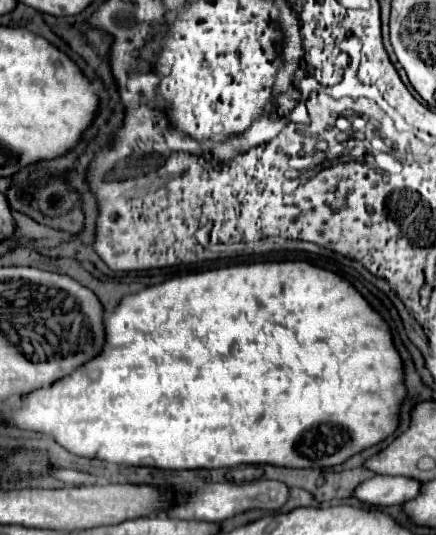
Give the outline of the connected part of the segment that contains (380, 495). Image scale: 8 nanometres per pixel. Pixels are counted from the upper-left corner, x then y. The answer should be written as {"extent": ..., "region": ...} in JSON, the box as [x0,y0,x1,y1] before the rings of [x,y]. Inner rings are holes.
{"extent":[354,475,420,505],"region":[[[376,475],[368,481],[364,481],[356,493],[354,493],[360,501],[368,503],[368,505],[402,505],[410,499],[414,499],[416,495],[420,495],[420,481],[412,479],[412,477],[382,477]]]}

